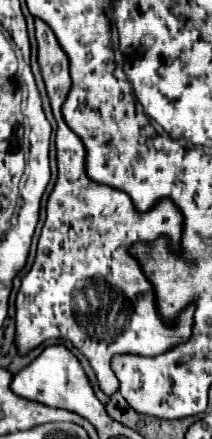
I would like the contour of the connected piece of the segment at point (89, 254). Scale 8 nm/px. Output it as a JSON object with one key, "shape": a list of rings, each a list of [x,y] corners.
{"shape":[[[36,18],[36,40],[38,40],[38,64],[42,70],[42,78],[48,90],[48,98],[52,104],[54,118],[58,122],[56,132],[56,150],[58,150],[58,180],[56,186],[48,198],[46,206],[46,222],[38,240],[38,254],[32,264],[32,270],[22,278],[22,286],[16,296],[16,346],[20,354],[26,354],[40,346],[40,342],[48,338],[66,338],[70,340],[92,364],[100,388],[106,394],[112,394],[118,390],[118,378],[114,376],[110,368],[110,360],[114,354],[140,354],[140,356],[156,356],[164,350],[172,348],[178,342],[188,340],[192,330],[192,312],[190,306],[174,328],[166,328],[160,322],[160,316],[154,306],[154,292],[152,284],[146,280],[146,276],[140,272],[140,266],[136,260],[128,254],[128,248],[138,242],[150,242],[158,236],[166,234],[172,240],[172,248],[178,248],[180,232],[182,232],[182,214],[176,210],[176,206],[170,200],[162,200],[156,204],[154,210],[138,214],[132,206],[132,200],[118,192],[116,188],[108,188],[104,184],[96,184],[88,180],[84,172],[84,144],[80,144],[80,138],[66,126],[62,118],[62,104],[70,90],[70,62],[66,52],[60,48],[54,32],[50,26]]]}

